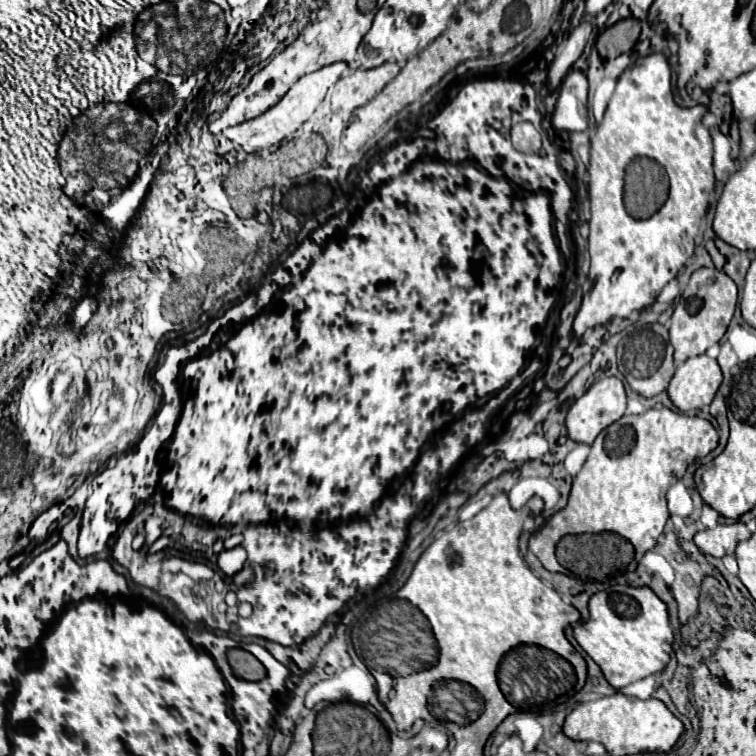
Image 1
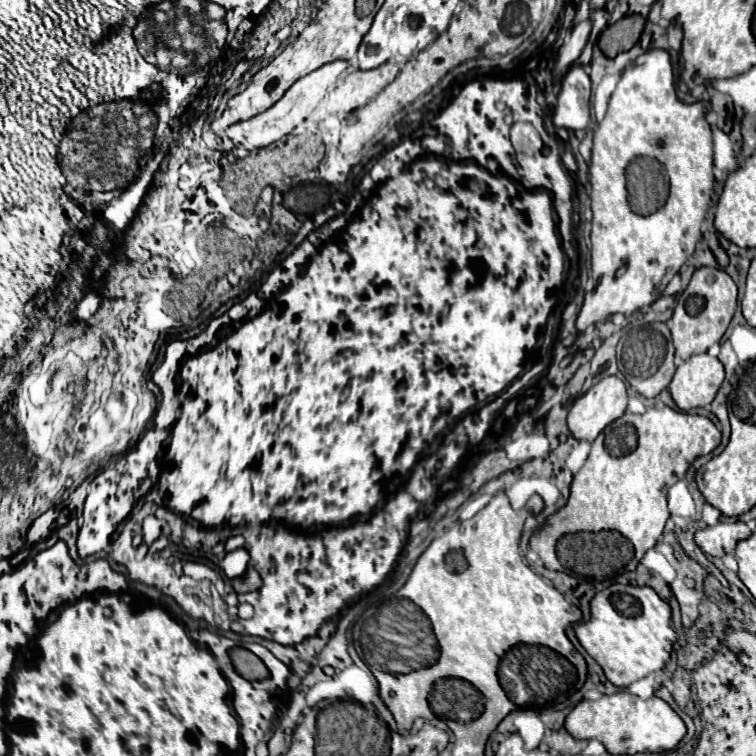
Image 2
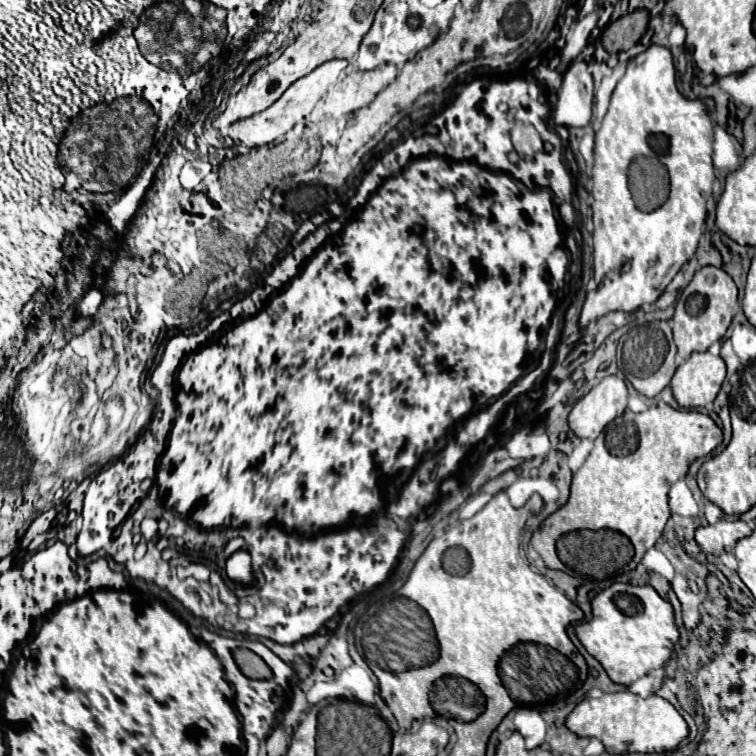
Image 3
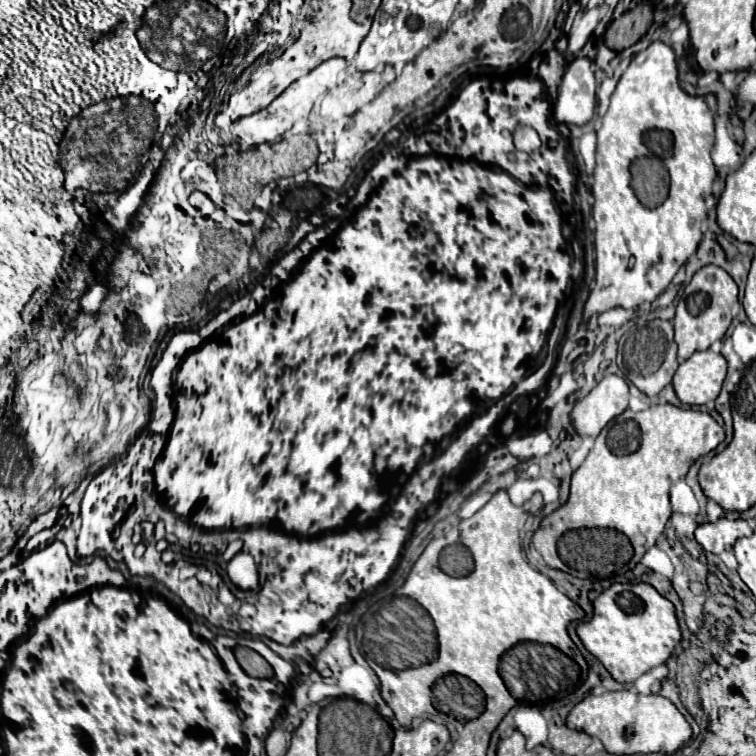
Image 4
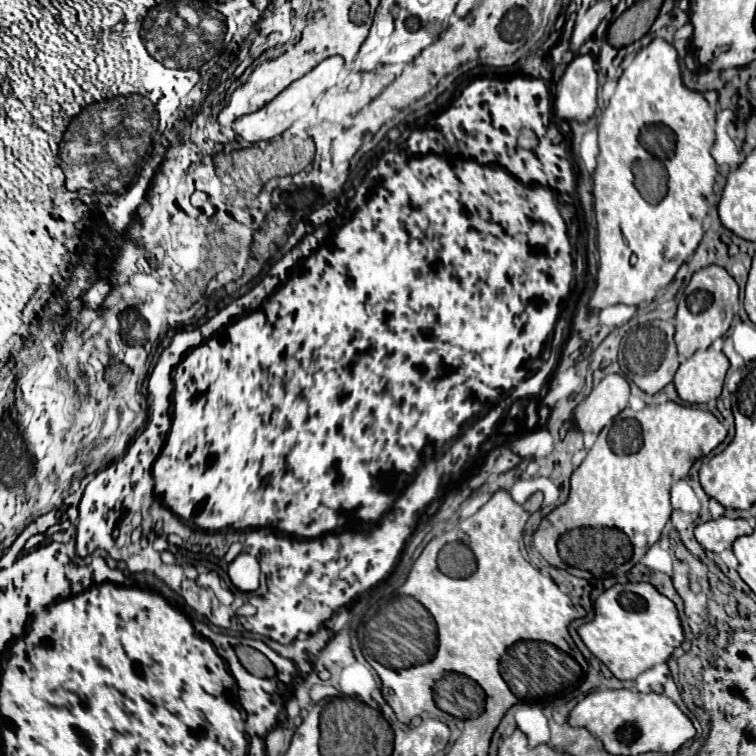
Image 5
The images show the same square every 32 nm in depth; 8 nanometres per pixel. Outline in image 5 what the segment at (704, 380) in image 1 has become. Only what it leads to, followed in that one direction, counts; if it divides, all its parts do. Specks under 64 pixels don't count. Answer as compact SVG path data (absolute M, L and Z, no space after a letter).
M708 348L696 352L692 358L684 360L674 376L676 390L684 402L704 404L716 400L722 392L726 370L730 368L724 352Z

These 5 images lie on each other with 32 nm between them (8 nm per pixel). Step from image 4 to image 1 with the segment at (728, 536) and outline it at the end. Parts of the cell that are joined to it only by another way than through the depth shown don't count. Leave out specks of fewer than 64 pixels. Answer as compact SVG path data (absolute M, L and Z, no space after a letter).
M732 522L732 524L718 524L716 528L706 528L702 532L696 532L694 542L706 556L722 558L726 554L734 554L736 544L748 538L750 538L750 530L746 528L746 524Z

